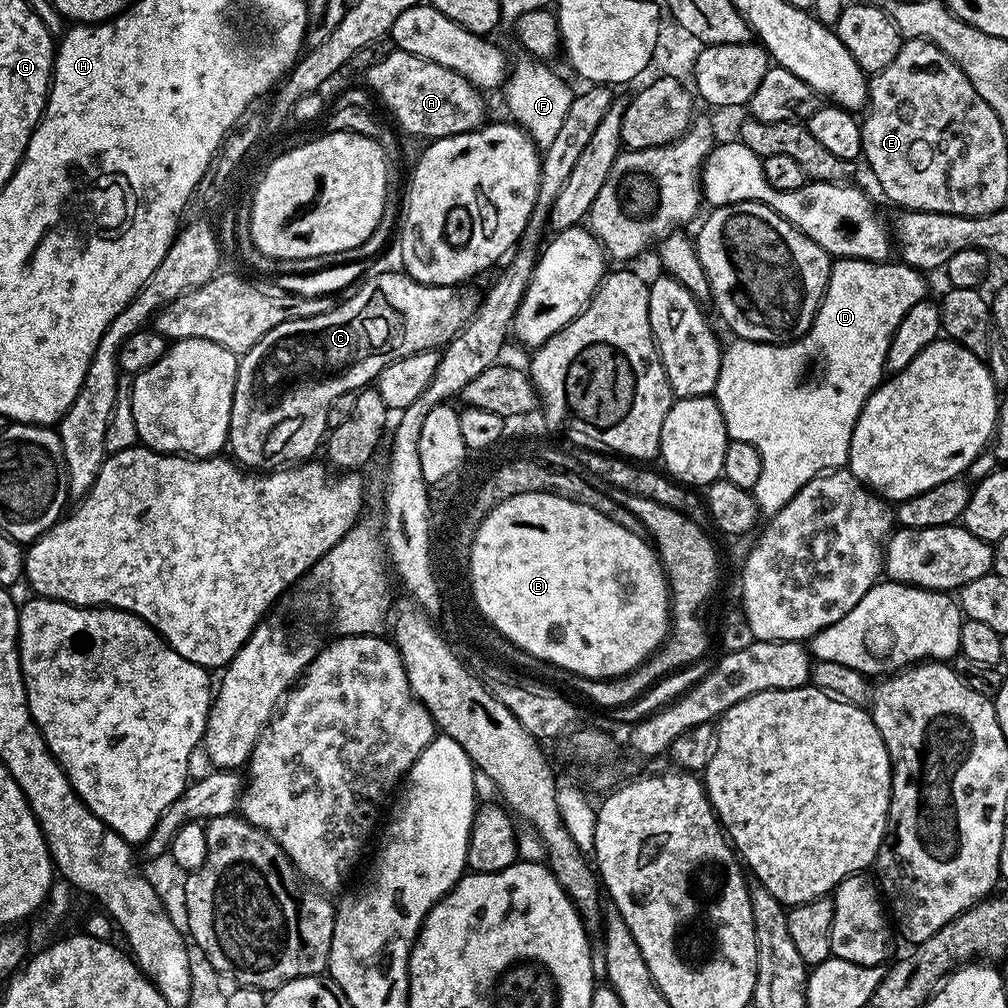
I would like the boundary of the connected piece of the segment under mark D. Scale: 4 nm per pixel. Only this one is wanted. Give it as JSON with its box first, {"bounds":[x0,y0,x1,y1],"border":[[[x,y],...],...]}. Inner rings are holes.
{"bounds":[714,259,929,514],"border":[[[837,259],[832,265],[832,273],[828,279],[828,289],[824,295],[824,301],[820,304],[812,328],[800,340],[793,340],[790,344],[759,344],[753,340],[733,339],[732,345],[723,349],[720,358],[720,373],[714,398],[722,410],[722,418],[726,422],[729,440],[738,442],[750,442],[762,454],[762,478],[758,478],[758,486],[754,489],[756,504],[761,513],[774,514],[806,486],[815,476],[821,476],[824,472],[840,470],[847,465],[850,454],[850,438],[854,434],[854,426],[870,398],[870,394],[875,388],[879,388],[886,376],[884,363],[886,362],[886,350],[890,350],[890,338],[894,338],[894,330],[898,330],[898,322],[906,318],[910,306],[918,306],[918,302],[929,295],[928,284],[924,281],[925,273],[919,268],[911,268],[909,264],[903,262],[877,262],[875,260],[846,260]]]}

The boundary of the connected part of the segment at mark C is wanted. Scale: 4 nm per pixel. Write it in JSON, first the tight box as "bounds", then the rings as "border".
{"bounds":[227,270,482,470],"border":[[[403,270],[380,272],[341,304],[333,303],[326,314],[274,326],[266,338],[239,357],[236,365],[227,442],[231,459],[248,470],[279,470],[311,461],[316,447],[325,443],[329,431],[328,408],[334,398],[371,385],[380,371],[395,360],[428,349],[443,349],[475,318],[482,296],[468,287],[472,286],[423,284]]]}

